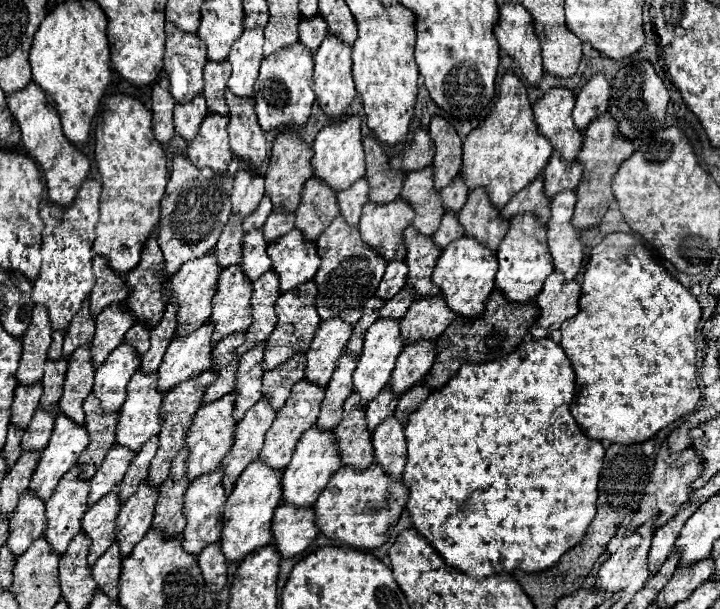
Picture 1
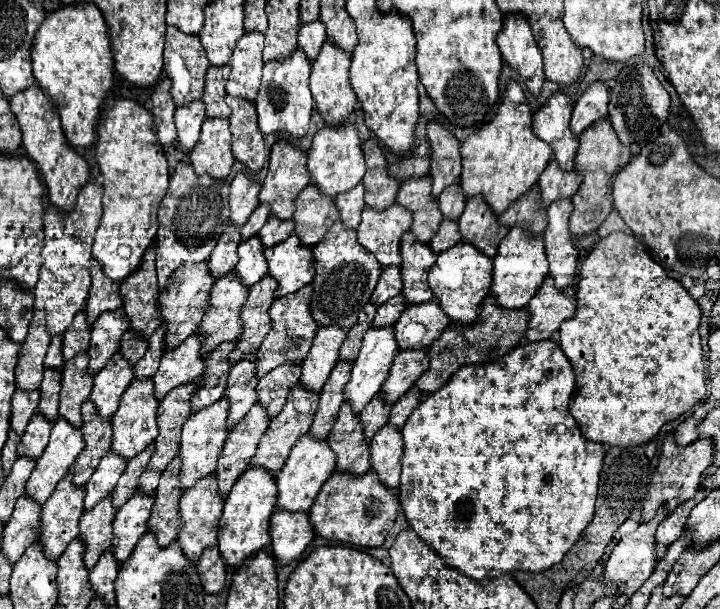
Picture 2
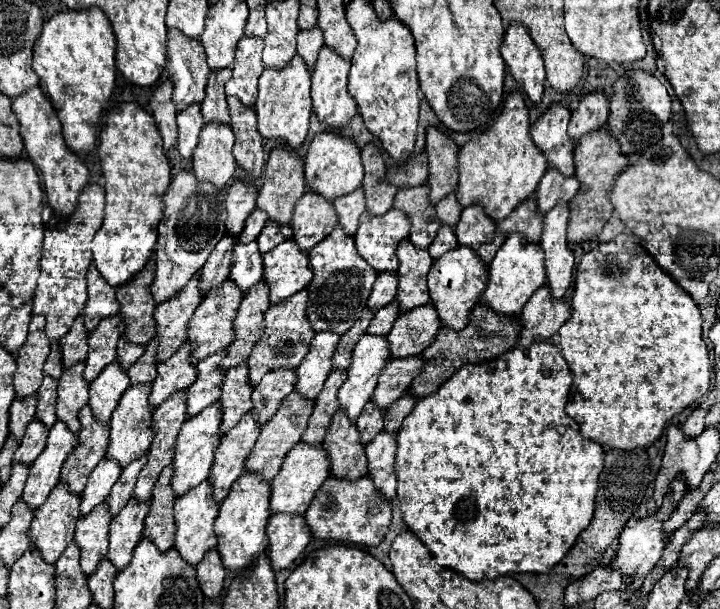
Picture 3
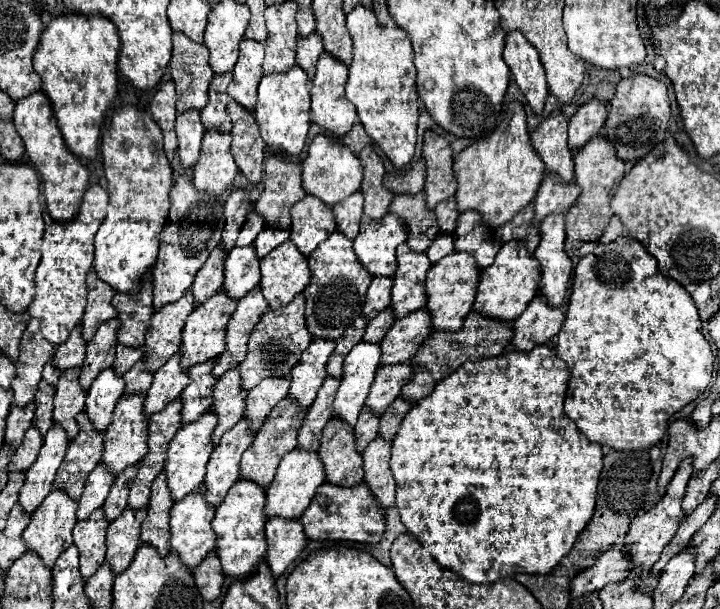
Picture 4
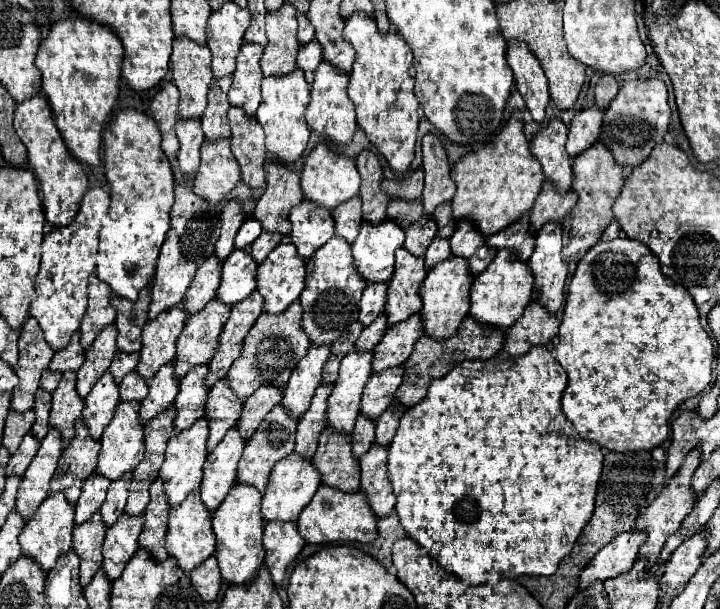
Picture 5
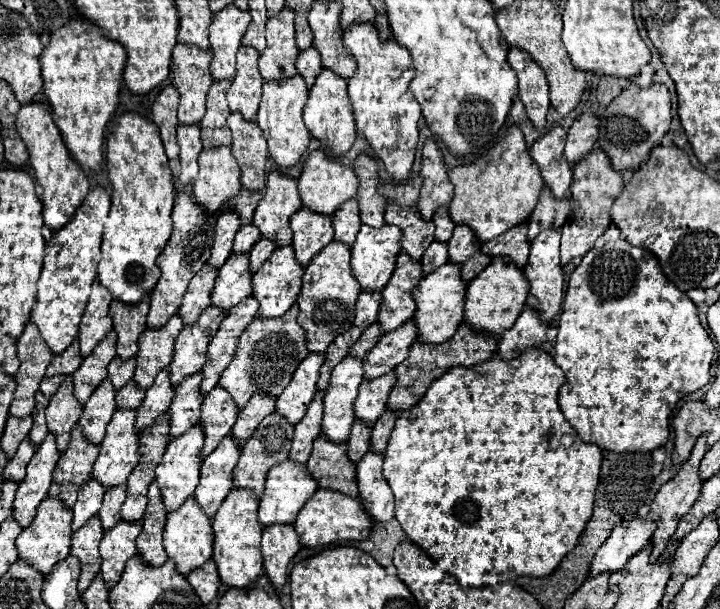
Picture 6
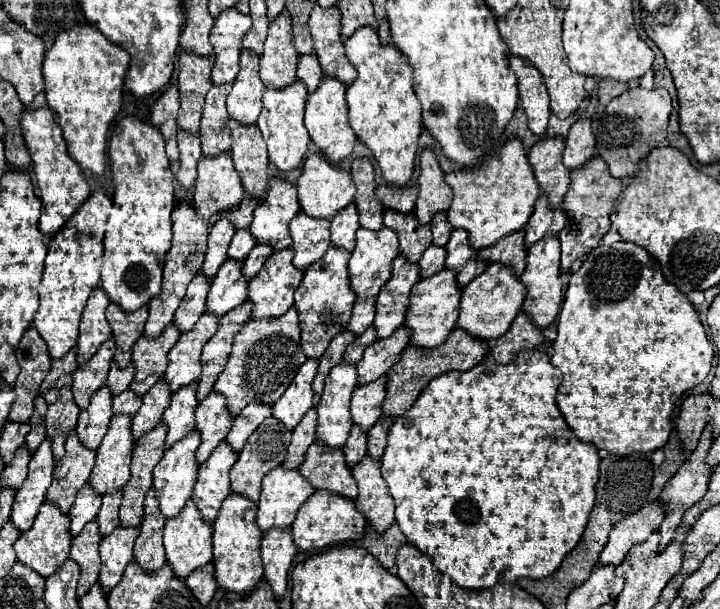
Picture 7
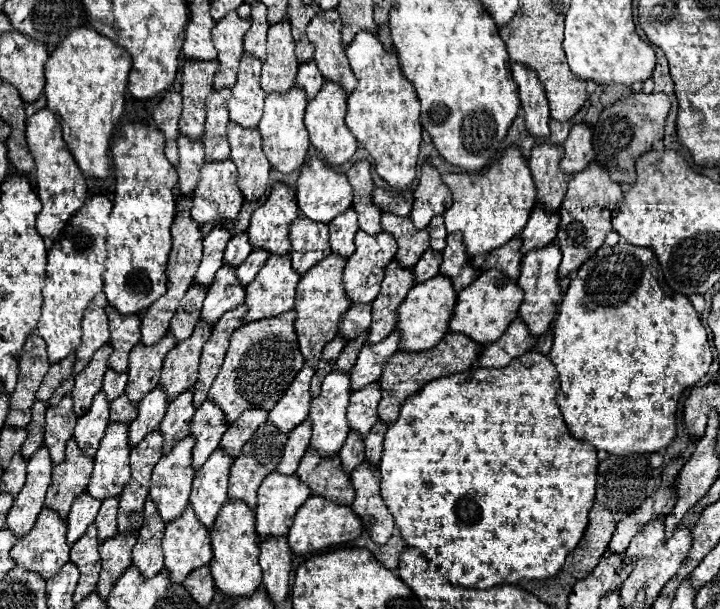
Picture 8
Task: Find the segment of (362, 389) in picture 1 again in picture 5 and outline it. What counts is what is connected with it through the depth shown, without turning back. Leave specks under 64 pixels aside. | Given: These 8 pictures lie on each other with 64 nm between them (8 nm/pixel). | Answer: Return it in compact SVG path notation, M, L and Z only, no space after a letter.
M354 350L340 362L340 374L328 400L328 426L350 434L360 414L362 388L372 376L372 350Z

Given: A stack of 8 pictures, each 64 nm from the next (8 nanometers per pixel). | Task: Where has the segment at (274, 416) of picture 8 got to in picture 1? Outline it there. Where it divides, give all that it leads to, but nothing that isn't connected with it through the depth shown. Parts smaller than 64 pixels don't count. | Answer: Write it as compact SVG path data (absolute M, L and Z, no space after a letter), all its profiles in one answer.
M324 320L312 340L312 346L306 354L306 380L314 384L328 384L334 374L334 364L344 354L346 340L350 340L352 324L344 320Z

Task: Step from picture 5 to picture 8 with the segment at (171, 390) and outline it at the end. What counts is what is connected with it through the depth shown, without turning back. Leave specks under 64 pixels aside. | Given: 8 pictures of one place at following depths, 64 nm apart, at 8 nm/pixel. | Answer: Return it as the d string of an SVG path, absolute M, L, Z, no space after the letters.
M156 386L152 392L144 396L142 402L138 402L138 416L128 426L130 446L136 446L138 442L144 440L146 434L158 430L158 424L164 418L166 406L168 406L168 400L162 386Z

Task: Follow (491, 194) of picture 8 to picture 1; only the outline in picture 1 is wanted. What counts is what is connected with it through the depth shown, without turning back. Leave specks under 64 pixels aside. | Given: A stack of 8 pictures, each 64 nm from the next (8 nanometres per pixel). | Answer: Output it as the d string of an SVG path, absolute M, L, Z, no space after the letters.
M504 72L500 80L498 98L488 112L488 116L464 138L464 164L462 174L470 190L486 188L490 200L502 208L512 194L520 192L530 184L548 164L554 148L538 132L534 124L532 104L528 100L528 90L524 82L512 72Z

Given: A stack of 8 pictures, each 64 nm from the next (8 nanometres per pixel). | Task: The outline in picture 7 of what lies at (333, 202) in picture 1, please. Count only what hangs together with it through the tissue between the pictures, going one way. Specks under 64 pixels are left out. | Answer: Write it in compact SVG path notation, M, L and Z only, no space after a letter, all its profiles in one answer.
M300 212L290 222L290 234L294 240L294 266L298 270L306 270L308 264L320 260L330 248L330 220L310 220L310 216Z

